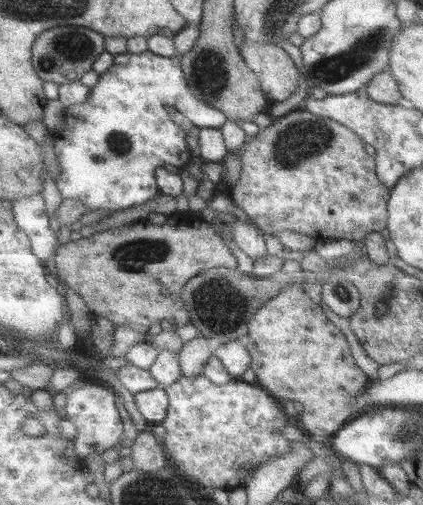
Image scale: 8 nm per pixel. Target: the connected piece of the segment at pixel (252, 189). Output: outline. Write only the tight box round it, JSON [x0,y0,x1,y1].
[231,108,392,242]

